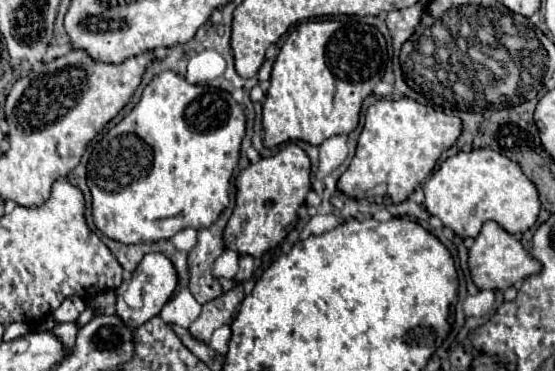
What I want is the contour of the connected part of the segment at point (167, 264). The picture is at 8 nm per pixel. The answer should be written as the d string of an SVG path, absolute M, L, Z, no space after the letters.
M146 254L136 272L142 272L148 276L148 284L144 286L144 308L138 308L138 310L130 308L122 298L122 286L116 288L116 294L118 294L116 314L128 326L134 326L134 328L148 322L148 318L158 316L178 286L176 266L164 254Z

